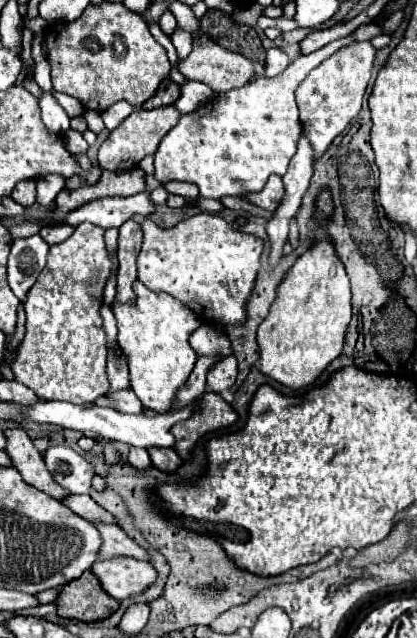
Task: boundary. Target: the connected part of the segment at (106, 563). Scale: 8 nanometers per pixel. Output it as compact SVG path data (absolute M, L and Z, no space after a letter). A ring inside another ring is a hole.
M134 558L98 560L92 566L92 572L100 578L102 588L116 600L126 600L142 594L158 578L158 572L152 564Z

